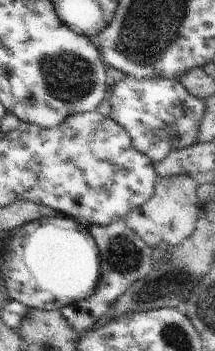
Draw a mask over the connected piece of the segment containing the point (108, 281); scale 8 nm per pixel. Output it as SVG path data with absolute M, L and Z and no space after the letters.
M123 220L113 221L111 225L105 227L89 224L87 229L95 239L100 251L102 272L99 283L91 297L78 301L75 305L69 304L60 309L61 315L67 320L67 323L70 323L73 329L79 333L93 329L93 325L101 319L102 315L105 315L111 304L115 303L133 283L147 277L157 265L151 259L152 248L147 247L145 241L133 229L129 229Z

